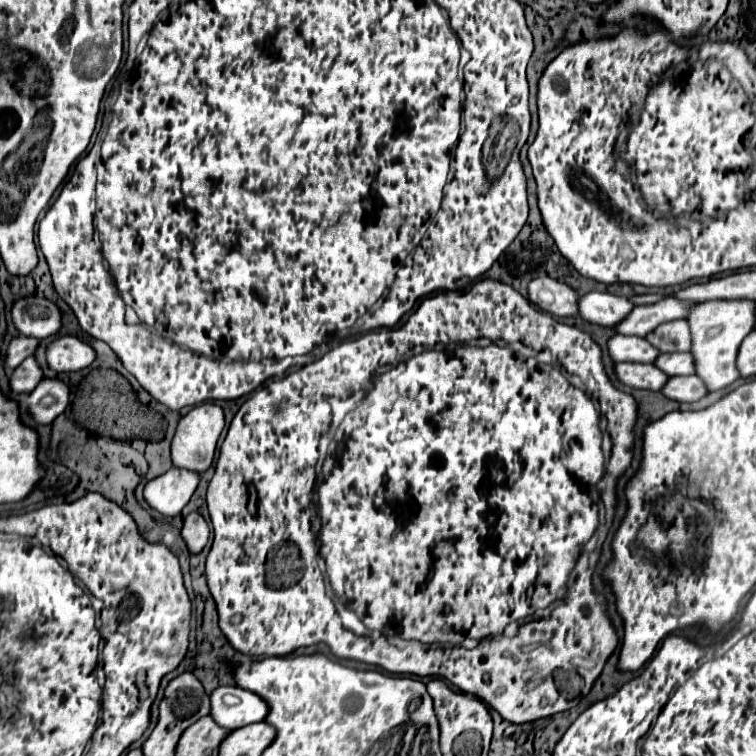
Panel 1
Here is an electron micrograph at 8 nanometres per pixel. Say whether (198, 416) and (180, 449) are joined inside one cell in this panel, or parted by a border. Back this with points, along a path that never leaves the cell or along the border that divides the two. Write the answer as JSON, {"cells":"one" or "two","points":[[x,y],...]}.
{"cells":"one","points":[[195,436]]}

